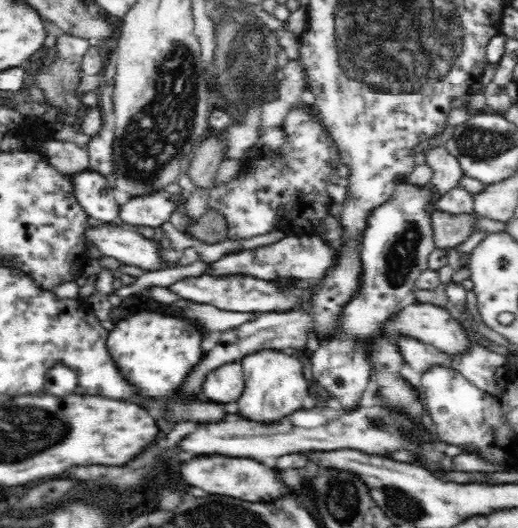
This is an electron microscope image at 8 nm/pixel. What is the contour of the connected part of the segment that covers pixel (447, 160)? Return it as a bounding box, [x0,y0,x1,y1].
[426,147,466,196]

